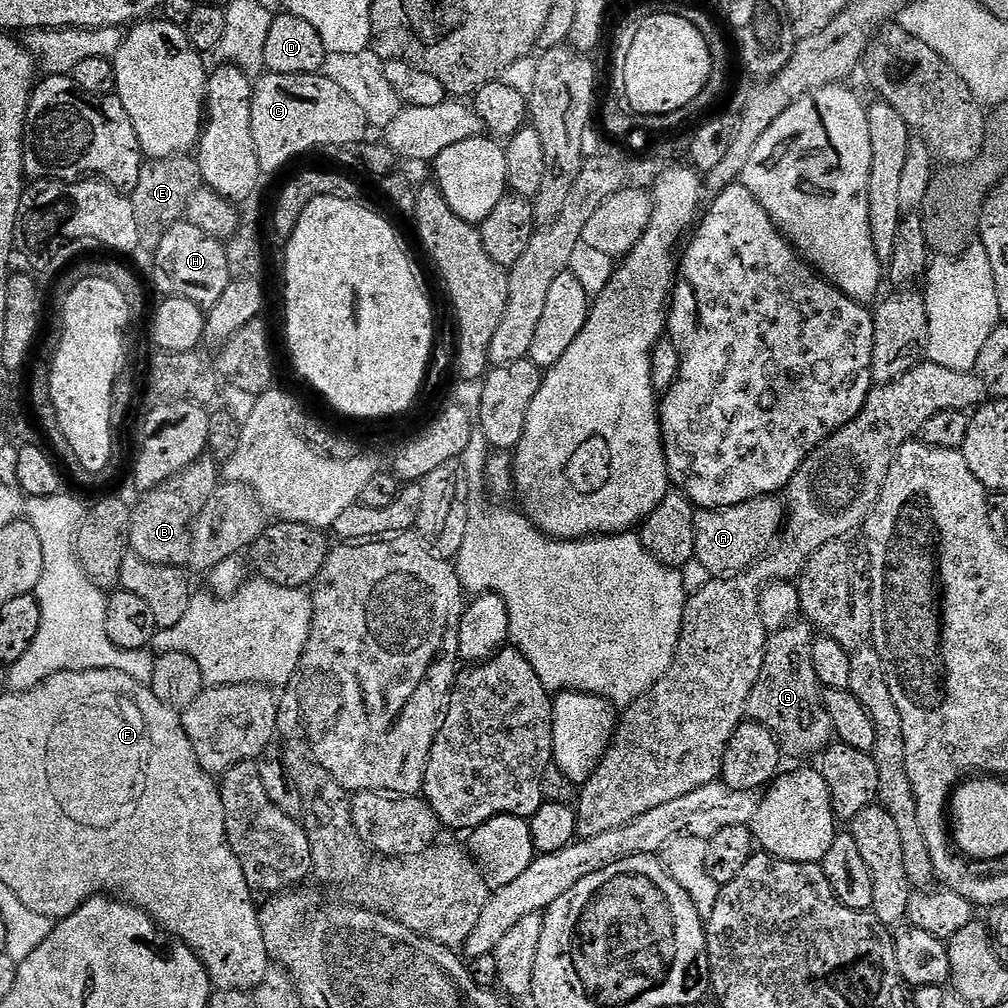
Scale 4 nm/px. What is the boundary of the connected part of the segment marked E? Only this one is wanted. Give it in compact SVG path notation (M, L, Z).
M181 154L157 160L148 158L141 163L138 182L130 190L130 199L138 218L143 251L148 251L148 254L155 253L166 230L170 230L185 219L191 196L203 184L202 170L199 169L199 162L195 155Z

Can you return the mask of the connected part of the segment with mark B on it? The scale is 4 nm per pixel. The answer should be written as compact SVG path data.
M201 458L186 466L174 478L162 486L149 488L140 501L135 501L130 522L129 549L155 564L175 564L184 566L192 553L192 535L196 529L196 519L206 510L210 494L222 482L222 468L212 458Z

